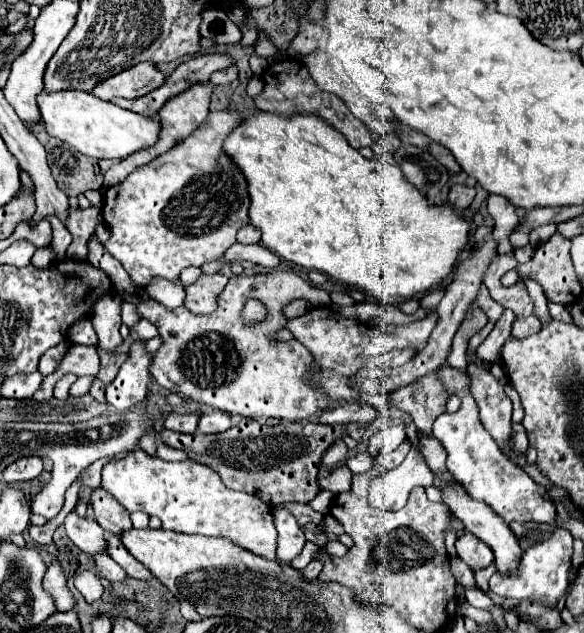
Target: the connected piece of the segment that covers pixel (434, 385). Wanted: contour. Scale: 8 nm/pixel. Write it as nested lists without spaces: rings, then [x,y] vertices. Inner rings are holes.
[[[435,371],[435,373],[419,379],[417,383],[397,389],[391,395],[391,405],[399,411],[409,413],[413,423],[417,425],[417,429],[429,435],[433,421],[441,413],[445,413],[447,397],[449,395],[441,387],[439,371]]]

